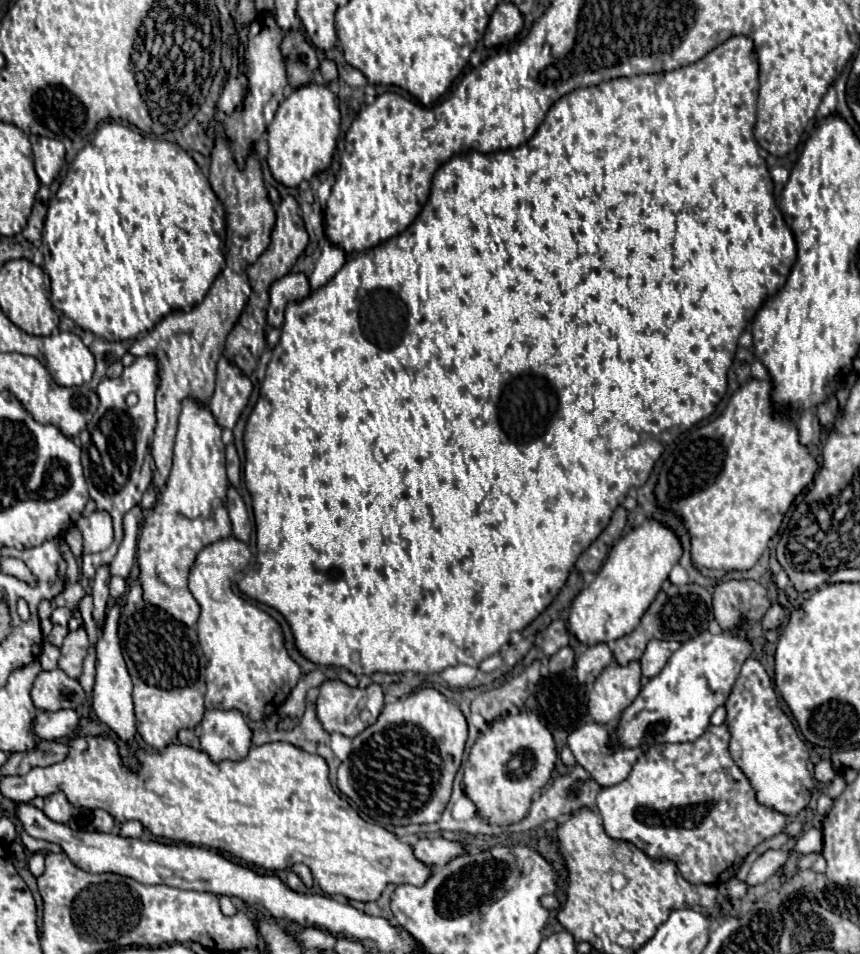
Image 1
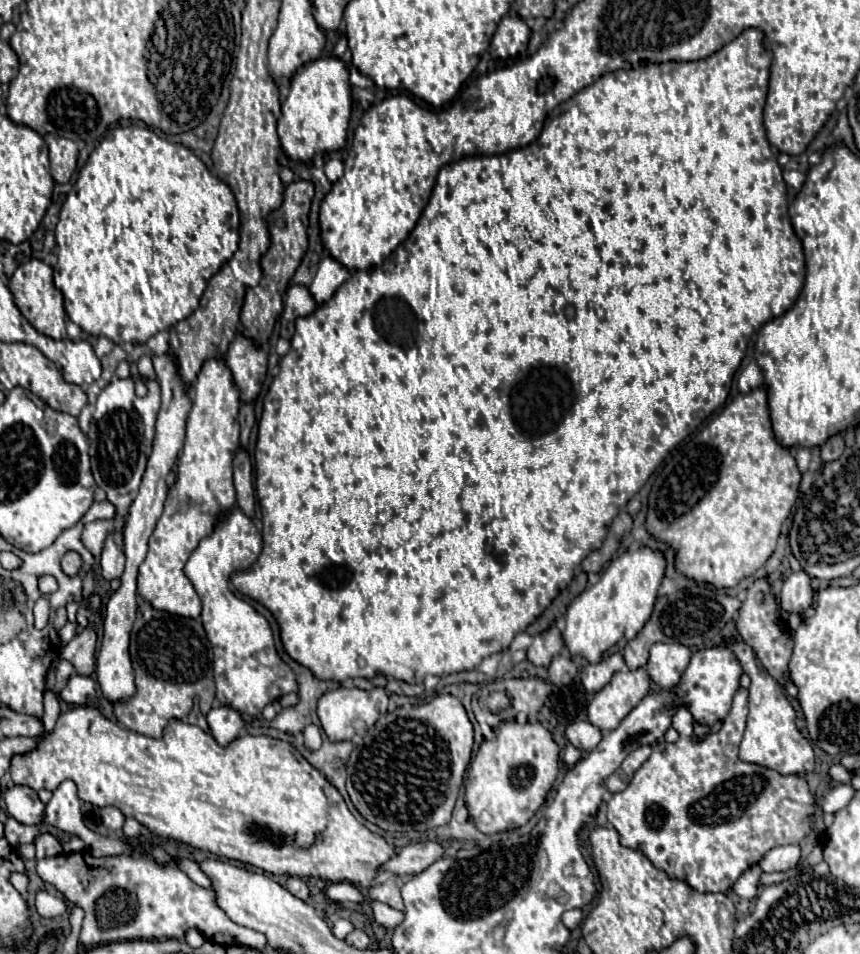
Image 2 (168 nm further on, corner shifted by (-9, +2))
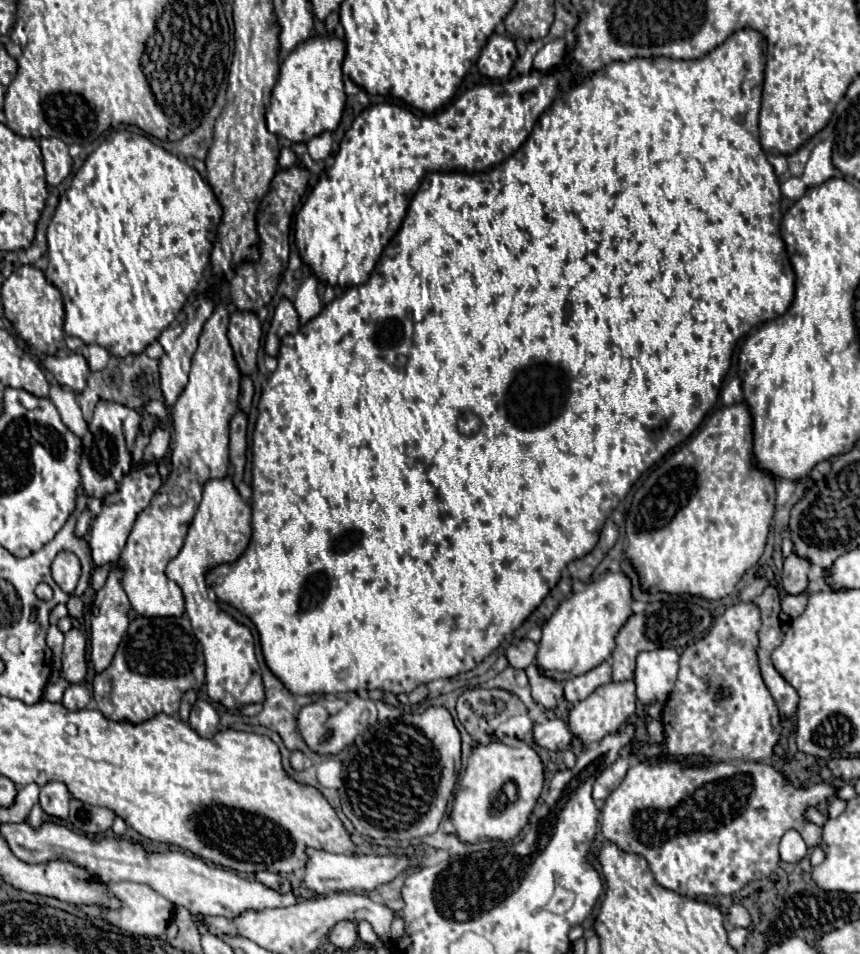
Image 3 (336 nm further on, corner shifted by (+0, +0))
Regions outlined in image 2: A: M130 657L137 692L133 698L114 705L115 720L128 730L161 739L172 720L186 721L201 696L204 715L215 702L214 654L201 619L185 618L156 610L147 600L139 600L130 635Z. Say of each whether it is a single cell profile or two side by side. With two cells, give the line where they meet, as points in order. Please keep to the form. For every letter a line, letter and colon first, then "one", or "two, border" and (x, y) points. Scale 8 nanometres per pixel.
A: one

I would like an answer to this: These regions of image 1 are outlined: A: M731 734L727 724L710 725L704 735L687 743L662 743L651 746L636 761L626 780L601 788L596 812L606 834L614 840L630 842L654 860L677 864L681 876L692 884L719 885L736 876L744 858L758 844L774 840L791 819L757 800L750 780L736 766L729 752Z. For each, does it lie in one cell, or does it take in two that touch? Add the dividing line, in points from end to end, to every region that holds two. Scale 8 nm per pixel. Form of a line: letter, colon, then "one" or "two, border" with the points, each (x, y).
A: one

